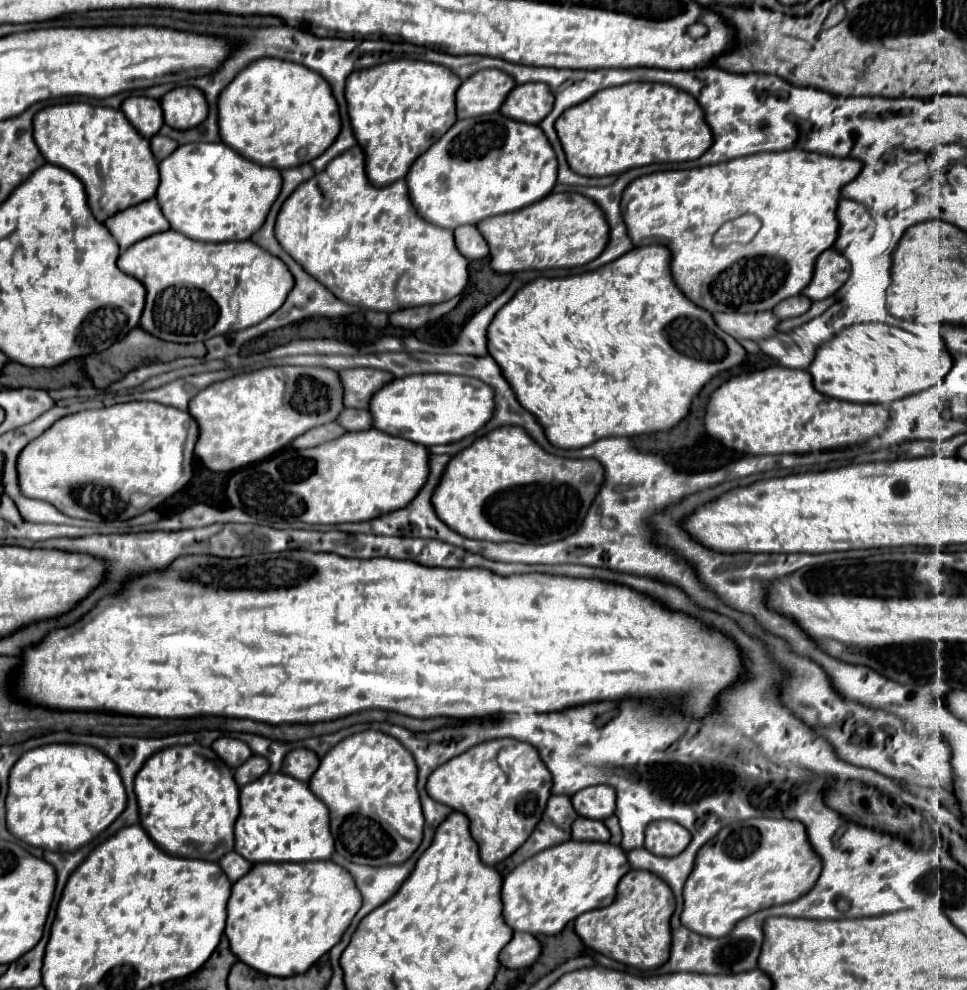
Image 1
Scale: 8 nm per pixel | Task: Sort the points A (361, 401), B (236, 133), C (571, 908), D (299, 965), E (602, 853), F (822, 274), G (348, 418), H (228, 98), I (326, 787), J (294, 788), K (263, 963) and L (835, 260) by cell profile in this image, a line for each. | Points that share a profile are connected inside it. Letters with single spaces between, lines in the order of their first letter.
A
B H
C E
D K
F L
G
I
J

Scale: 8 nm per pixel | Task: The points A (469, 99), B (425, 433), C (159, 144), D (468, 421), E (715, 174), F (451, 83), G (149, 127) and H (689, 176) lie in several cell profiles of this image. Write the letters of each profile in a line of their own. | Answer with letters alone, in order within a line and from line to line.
A
B D
C
E H
F
G

